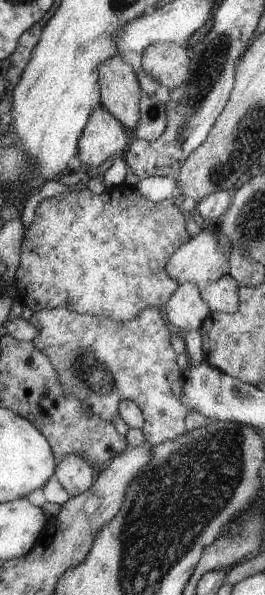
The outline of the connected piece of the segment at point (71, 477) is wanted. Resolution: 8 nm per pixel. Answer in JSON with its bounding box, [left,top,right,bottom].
[54,454,95,497]

